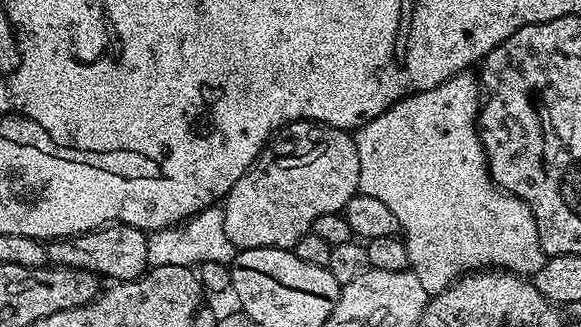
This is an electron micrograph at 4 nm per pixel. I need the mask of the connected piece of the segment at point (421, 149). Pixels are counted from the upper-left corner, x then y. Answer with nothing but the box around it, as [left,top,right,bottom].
[354,71,544,297]

